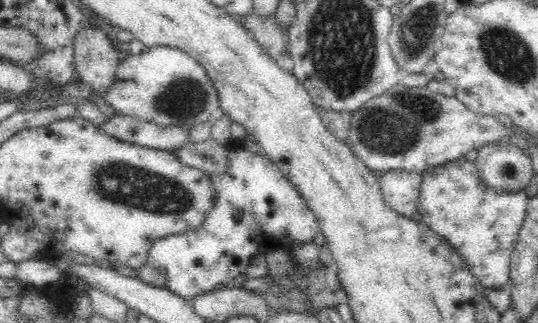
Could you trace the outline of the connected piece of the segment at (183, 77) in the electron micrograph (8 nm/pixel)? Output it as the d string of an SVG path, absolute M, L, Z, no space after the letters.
M152 46L143 49L141 54L129 54L120 60L115 72L113 86L103 95L105 102L115 109L115 112L125 116L133 116L161 127L178 127L191 131L212 121L220 112L220 99L213 80L207 75L205 67L189 53L170 46Z

